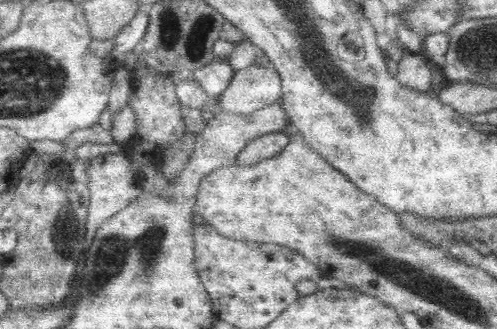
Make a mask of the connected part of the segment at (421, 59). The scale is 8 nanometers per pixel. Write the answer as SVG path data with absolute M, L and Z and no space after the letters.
M408 53L398 64L398 71L394 73L396 79L403 85L417 92L428 93L433 86L429 59L422 53Z

